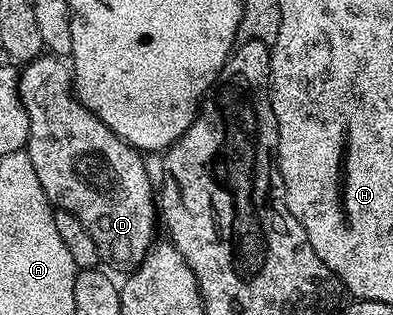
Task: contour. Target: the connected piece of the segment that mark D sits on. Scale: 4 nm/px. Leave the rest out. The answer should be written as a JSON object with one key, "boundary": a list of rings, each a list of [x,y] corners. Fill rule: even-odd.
{"boundary":[[[43,54],[31,60],[21,69],[18,79],[18,93],[22,95],[22,105],[28,116],[28,126],[30,127],[30,137],[26,143],[25,152],[32,158],[32,167],[36,169],[36,178],[40,178],[40,186],[44,186],[44,194],[50,199],[51,204],[57,206],[61,211],[68,214],[76,214],[76,218],[80,218],[80,226],[84,226],[84,230],[88,230],[88,234],[92,238],[92,242],[96,242],[99,253],[103,257],[111,256],[118,264],[130,264],[136,266],[146,257],[146,251],[155,243],[154,237],[154,220],[156,224],[156,184],[150,181],[150,172],[146,169],[143,153],[137,148],[133,148],[130,144],[126,144],[112,130],[108,130],[108,126],[104,126],[104,122],[100,122],[98,118],[89,112],[82,103],[78,101],[78,97],[72,87],[72,72],[69,67],[66,68],[61,59],[53,54]]]}

